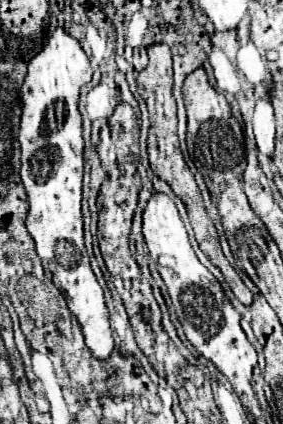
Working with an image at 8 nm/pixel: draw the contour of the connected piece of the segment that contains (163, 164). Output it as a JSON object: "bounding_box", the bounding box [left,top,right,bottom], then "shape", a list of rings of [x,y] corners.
{"bounding_box":[137,43,253,305],"shape":[[[159,43],[159,45],[151,45],[149,49],[149,65],[139,73],[137,77],[137,91],[139,95],[145,99],[147,109],[149,109],[149,117],[151,117],[151,129],[149,129],[149,137],[147,137],[147,153],[149,153],[149,163],[151,163],[151,171],[167,181],[171,185],[171,189],[175,191],[175,195],[179,195],[189,211],[189,221],[193,225],[195,231],[195,239],[201,247],[201,251],[209,257],[209,261],[223,273],[225,281],[229,283],[233,295],[243,303],[243,305],[251,305],[253,301],[253,293],[245,287],[245,283],[241,281],[241,277],[237,275],[237,271],[229,265],[229,261],[225,259],[221,245],[219,245],[219,235],[217,229],[213,225],[213,221],[209,219],[205,207],[203,207],[203,199],[201,199],[201,191],[193,179],[193,173],[189,171],[187,163],[183,161],[181,149],[179,149],[179,139],[177,139],[177,107],[175,107],[175,99],[173,99],[173,67],[172,55],[167,45]]]}

